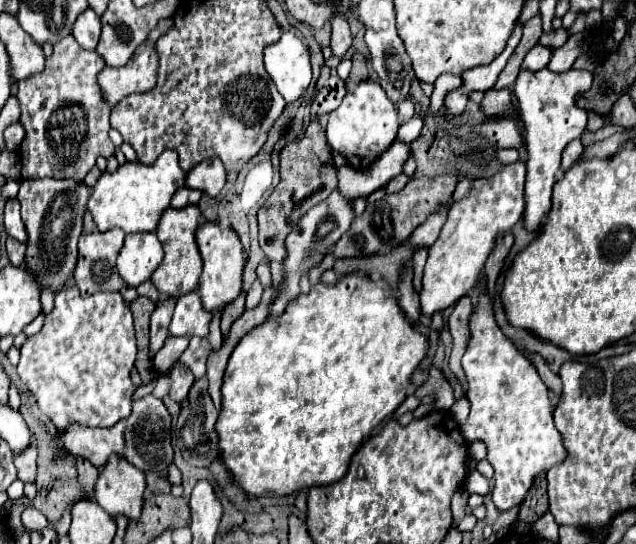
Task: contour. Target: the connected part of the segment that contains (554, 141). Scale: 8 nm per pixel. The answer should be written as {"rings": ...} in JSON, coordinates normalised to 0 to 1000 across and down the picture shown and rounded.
{"rings":[[[851,127],[851,131],[819,131],[813,149],[810,149],[810,160],[807,160],[807,171],[813,175],[816,182],[816,200],[819,200],[819,215],[822,215],[822,230],[825,230],[825,259],[829,259],[829,333],[825,333],[825,395],[822,395],[822,406],[825,406],[825,421],[829,425],[847,425],[863,384],[866,384],[866,347],[873,340],[873,329],[876,329],[876,314],[879,314],[879,300],[882,300],[882,281],[885,274],[904,259],[904,256],[914,256],[914,248],[920,244],[920,230],[923,230],[923,208],[917,200],[907,197],[904,189],[904,178],[910,171],[920,171],[926,167],[932,153],[932,134],[926,131],[895,131],[895,134],[869,134],[863,127]]]}

